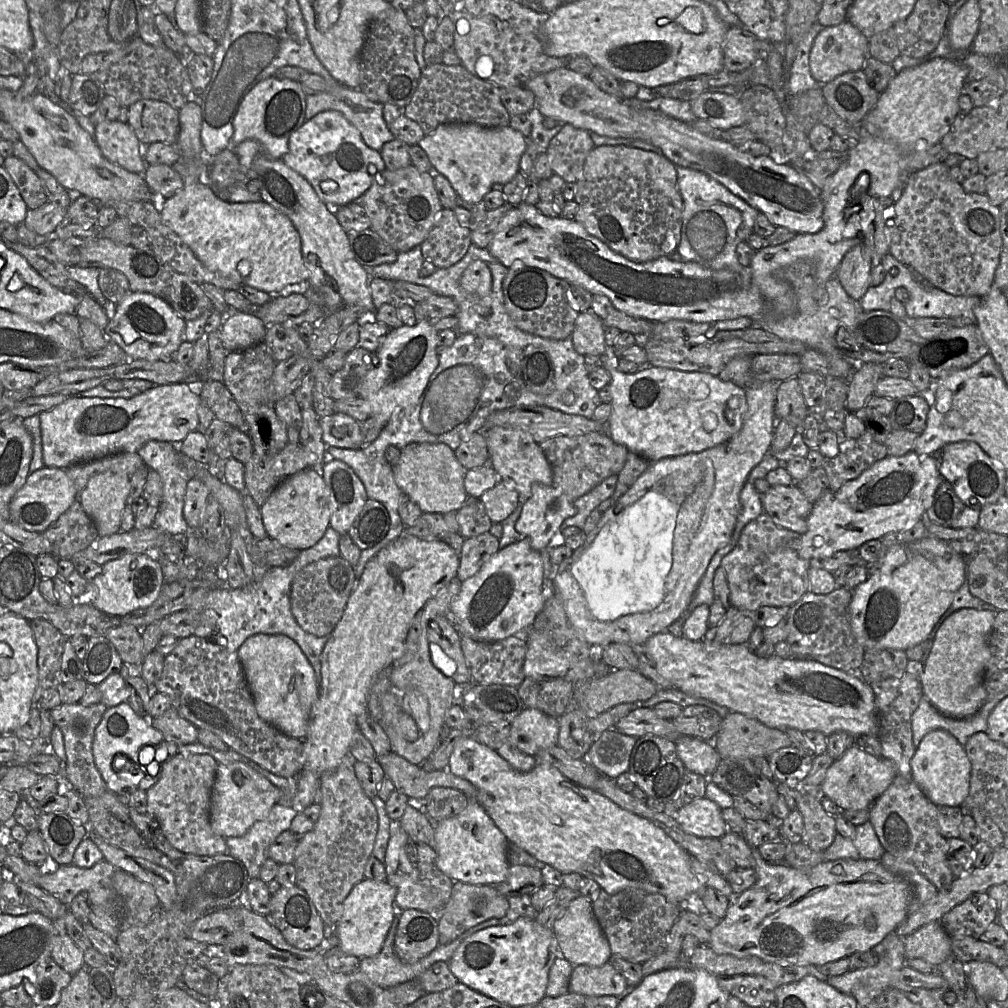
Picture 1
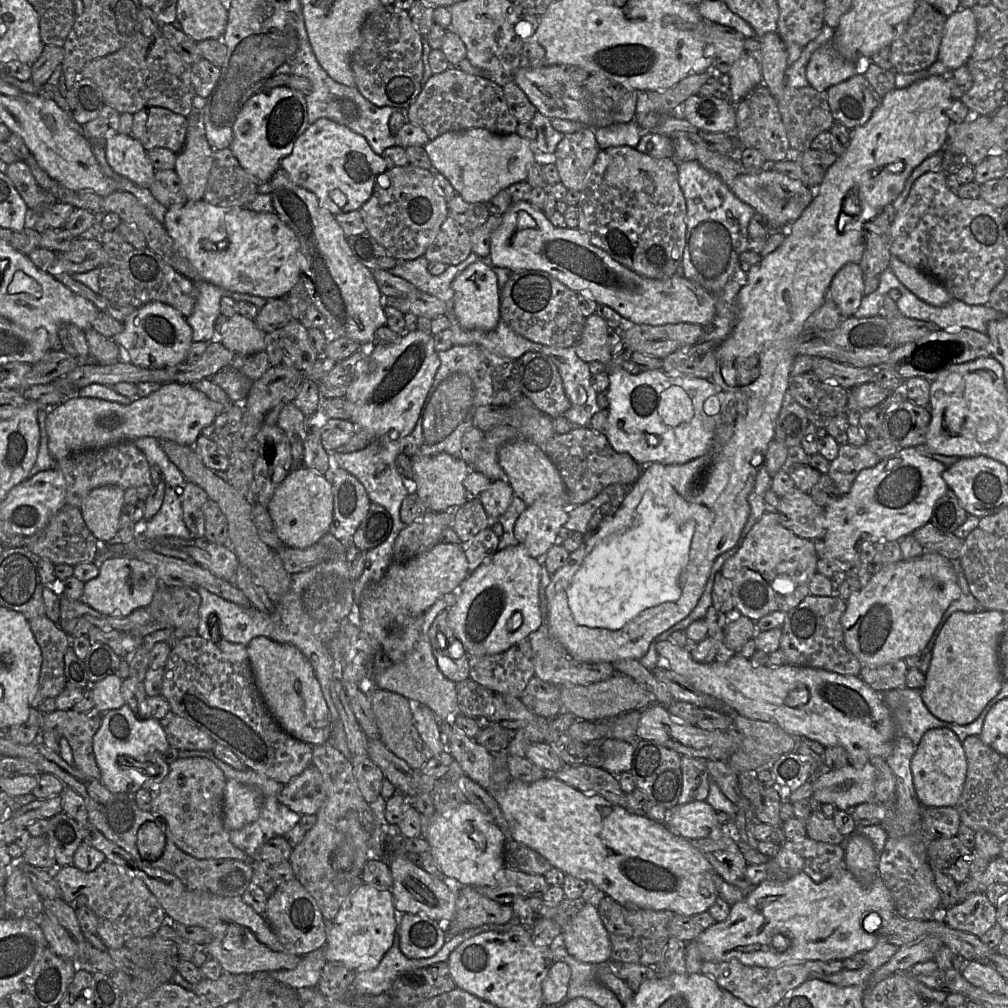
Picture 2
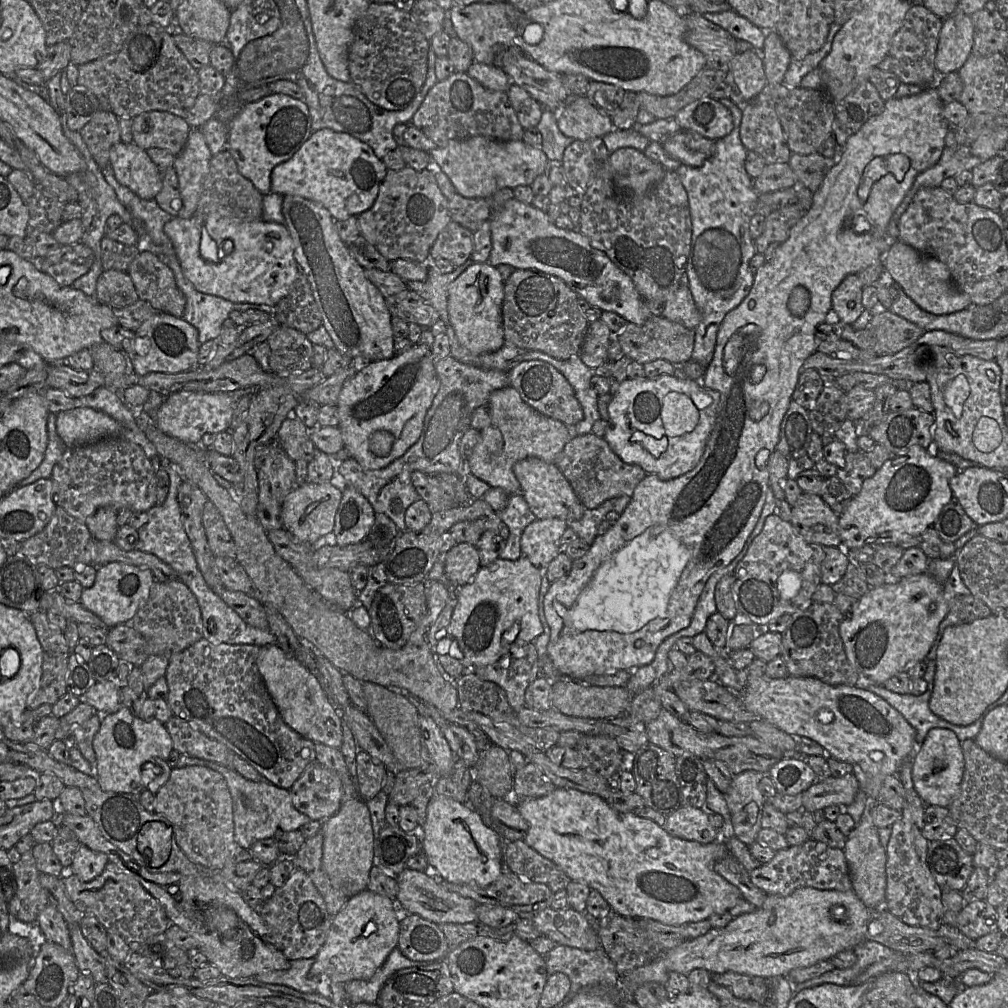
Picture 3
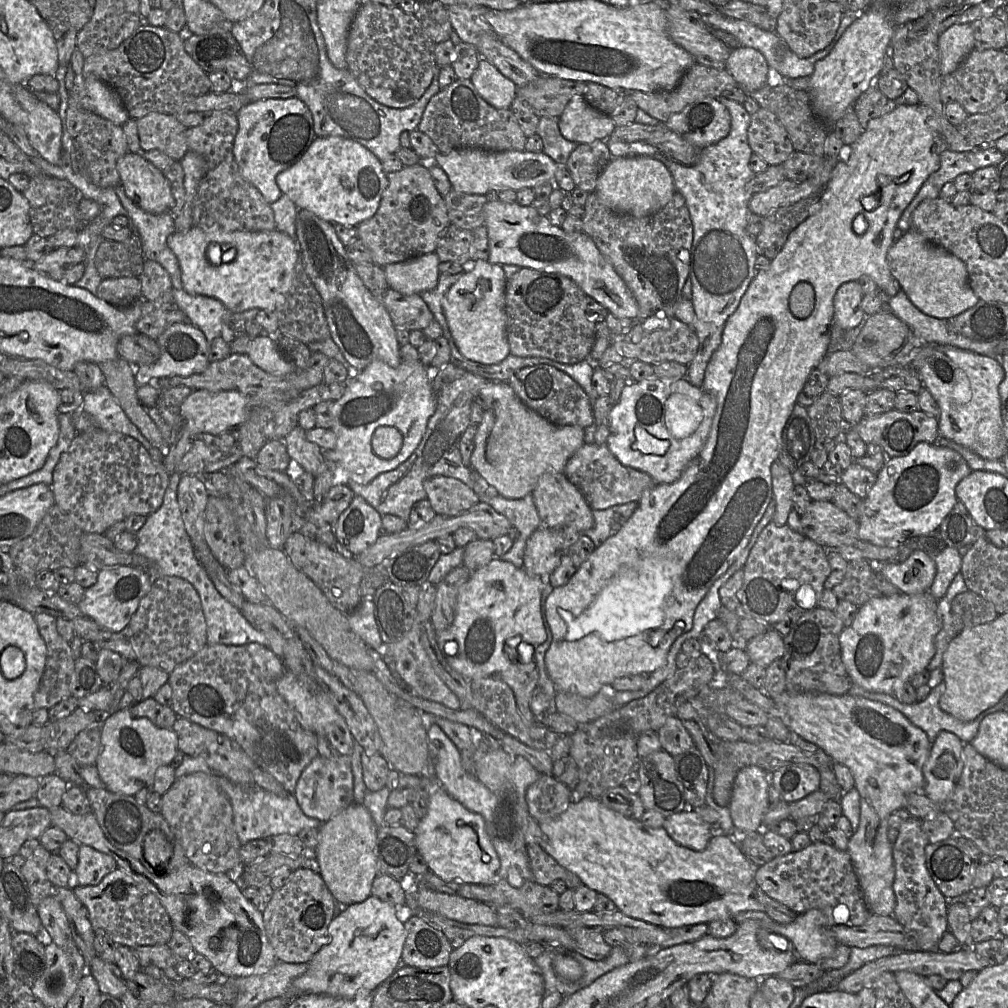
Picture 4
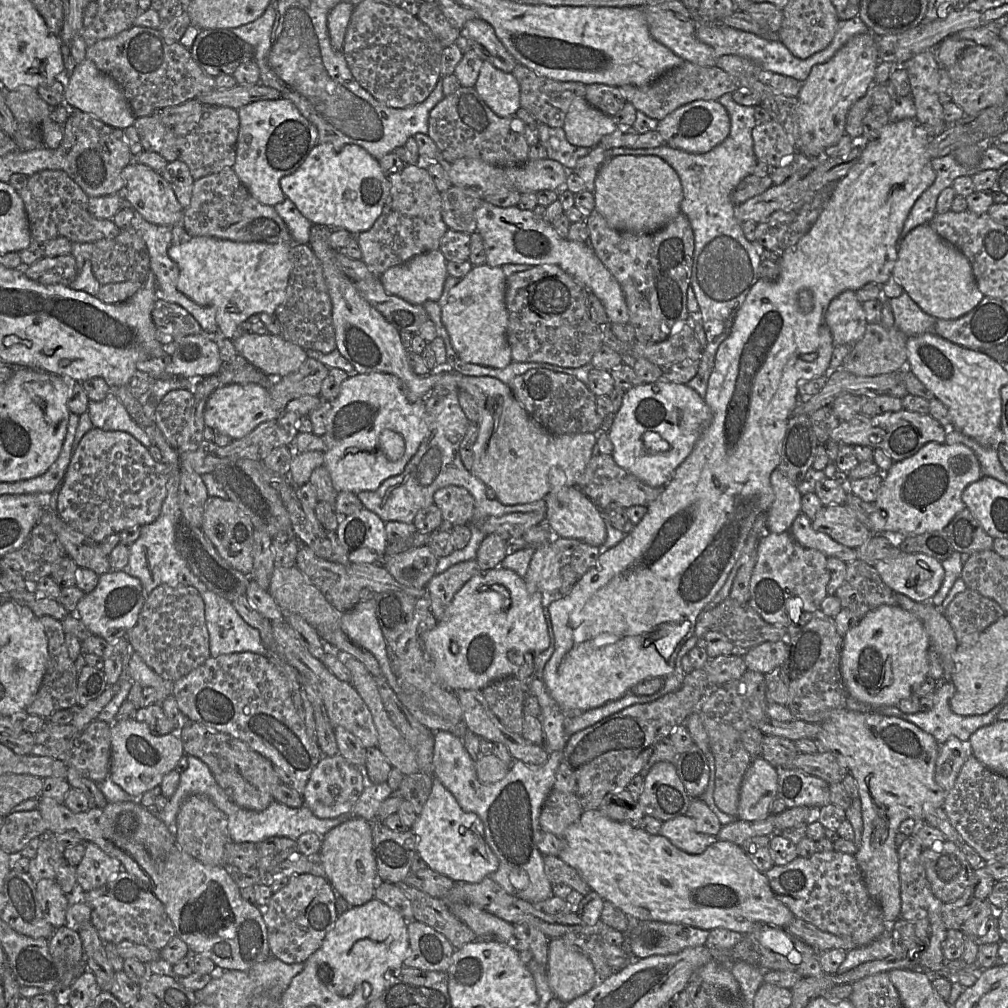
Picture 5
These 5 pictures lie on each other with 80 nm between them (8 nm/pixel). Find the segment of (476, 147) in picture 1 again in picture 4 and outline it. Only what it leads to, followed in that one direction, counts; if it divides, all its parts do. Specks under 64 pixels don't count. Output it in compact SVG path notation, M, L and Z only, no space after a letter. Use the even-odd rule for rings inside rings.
M478 148L456 149L448 154L438 152L438 164L447 174L452 188L466 194L487 194L498 189L534 188L553 182L558 164L542 152L508 150L502 152L486 151Z

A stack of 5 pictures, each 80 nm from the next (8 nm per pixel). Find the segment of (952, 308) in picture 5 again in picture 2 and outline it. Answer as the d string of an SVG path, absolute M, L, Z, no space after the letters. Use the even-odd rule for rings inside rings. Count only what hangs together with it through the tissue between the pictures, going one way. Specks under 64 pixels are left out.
M894 255L889 260L889 268L909 291L932 306L944 306L953 299L941 283Z

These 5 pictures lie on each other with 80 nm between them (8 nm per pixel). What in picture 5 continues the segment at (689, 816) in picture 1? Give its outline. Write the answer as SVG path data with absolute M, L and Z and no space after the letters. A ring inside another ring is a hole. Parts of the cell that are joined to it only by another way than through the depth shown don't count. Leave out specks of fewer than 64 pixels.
M687 815L664 822L660 834L680 850L692 855L702 854L711 844L719 841L717 836L700 832L696 822Z

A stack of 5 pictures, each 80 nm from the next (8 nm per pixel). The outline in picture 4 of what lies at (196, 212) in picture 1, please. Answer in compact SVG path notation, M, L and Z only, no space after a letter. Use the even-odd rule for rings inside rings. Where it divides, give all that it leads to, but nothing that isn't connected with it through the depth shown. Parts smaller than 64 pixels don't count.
M212 224L208 229L193 226L187 232L173 232L167 238L167 243L179 261L184 290L192 295L215 298L232 313L253 308L275 311L291 288L299 258L296 239L279 230L226 231L218 224ZM211 243L235 247L234 259L212 264L206 255Z

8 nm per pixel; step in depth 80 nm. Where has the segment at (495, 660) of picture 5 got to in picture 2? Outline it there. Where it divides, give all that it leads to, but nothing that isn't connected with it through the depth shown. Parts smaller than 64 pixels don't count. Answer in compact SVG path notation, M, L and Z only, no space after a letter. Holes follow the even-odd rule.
M522 544L499 550L469 574L457 591L456 602L448 609L448 625L461 641L468 655L483 656L504 652L512 645L528 638L541 626L539 606L541 579L542 560L532 557ZM516 612L522 615L522 623L517 630L510 631L508 623Z

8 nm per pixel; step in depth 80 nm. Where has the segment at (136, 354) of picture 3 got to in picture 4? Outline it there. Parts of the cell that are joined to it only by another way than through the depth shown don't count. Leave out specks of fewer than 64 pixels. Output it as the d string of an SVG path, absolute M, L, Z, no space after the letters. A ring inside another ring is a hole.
M189 322L176 323L167 327L155 340L160 348L160 356L150 365L134 366L133 374L136 387L154 385L159 379L173 376L191 376L204 372L210 364L210 342L205 335Z

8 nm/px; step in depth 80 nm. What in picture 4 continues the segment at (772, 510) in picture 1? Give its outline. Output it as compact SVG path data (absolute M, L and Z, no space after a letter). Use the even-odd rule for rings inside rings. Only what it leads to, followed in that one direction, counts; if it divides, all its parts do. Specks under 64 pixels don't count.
M812 501L801 515L801 533L825 548L856 545L858 522L831 501Z

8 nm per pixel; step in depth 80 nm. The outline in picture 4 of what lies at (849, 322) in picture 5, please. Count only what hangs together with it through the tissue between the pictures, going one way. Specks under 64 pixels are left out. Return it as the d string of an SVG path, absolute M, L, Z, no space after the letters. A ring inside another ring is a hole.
M858 281L845 282L833 299L834 324L844 330L855 328L867 317L862 309L863 292Z

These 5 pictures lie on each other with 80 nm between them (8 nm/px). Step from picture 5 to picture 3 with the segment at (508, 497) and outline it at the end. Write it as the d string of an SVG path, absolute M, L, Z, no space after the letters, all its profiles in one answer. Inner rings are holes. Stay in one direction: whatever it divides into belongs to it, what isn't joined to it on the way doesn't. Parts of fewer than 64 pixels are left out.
M511 386L494 391L487 406L490 424L480 431L479 440L467 460L468 471L490 487L500 487L510 495L520 493L520 483L513 472L515 463L529 457L555 463L564 446L574 437L573 428L536 411Z

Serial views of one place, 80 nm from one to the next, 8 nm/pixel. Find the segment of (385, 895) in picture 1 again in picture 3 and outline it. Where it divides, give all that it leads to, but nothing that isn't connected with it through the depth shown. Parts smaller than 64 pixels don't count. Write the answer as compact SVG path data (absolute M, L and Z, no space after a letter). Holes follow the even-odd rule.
M368 889L348 898L344 907L332 918L327 938L314 959L314 963L309 971L309 977L319 978L319 980L344 983L349 983L353 980L367 980L371 978L375 974L375 972L380 968L380 966L385 962L390 952L398 946L400 922L397 920L395 916L394 902L395 899L392 900L391 898L388 898L386 896L382 896L372 891L369 891Z

